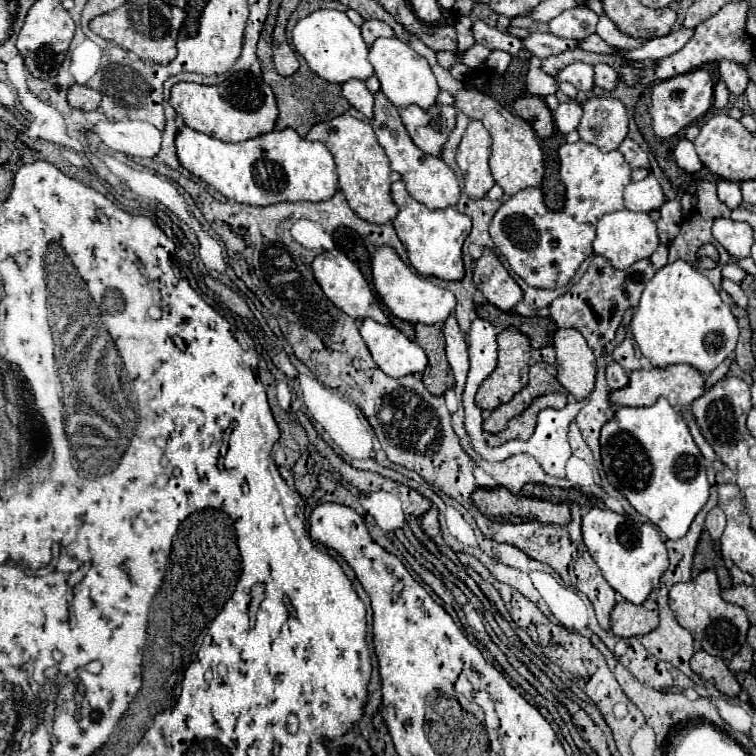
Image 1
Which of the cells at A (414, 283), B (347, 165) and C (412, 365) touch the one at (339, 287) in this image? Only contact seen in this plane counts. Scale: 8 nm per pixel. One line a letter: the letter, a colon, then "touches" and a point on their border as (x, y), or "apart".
A: touches (376, 294)
B: apart
C: touches (374, 321)

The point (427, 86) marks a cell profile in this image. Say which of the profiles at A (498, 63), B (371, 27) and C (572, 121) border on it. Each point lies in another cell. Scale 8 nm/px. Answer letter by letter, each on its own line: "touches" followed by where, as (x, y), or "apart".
A: apart
B: touches (381, 37)
C: apart

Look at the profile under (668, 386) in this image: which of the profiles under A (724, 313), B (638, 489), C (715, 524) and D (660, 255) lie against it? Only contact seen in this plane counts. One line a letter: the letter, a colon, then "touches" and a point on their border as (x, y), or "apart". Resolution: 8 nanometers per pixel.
A: touches (682, 363)
B: touches (650, 405)
C: apart
D: apart

